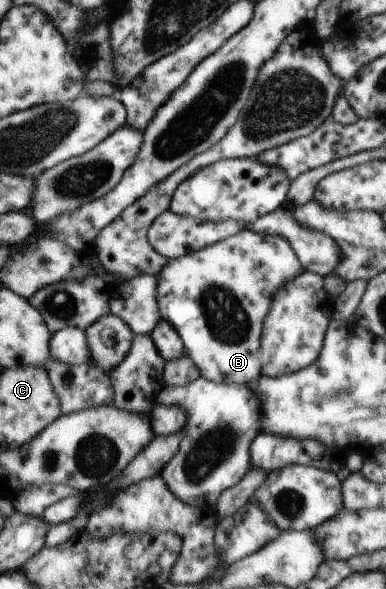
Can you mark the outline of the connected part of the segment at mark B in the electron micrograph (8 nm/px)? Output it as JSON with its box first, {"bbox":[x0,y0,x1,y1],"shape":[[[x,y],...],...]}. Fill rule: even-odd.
{"bbox":[157,229,304,384],"shape":[[[248,229],[207,246],[185,257],[170,258],[158,278],[157,301],[161,318],[170,322],[182,338],[185,354],[200,370],[200,377],[215,383],[250,384],[261,376],[260,341],[264,320],[273,308],[274,294],[296,280],[304,272],[301,260],[282,237],[256,234]]]}

